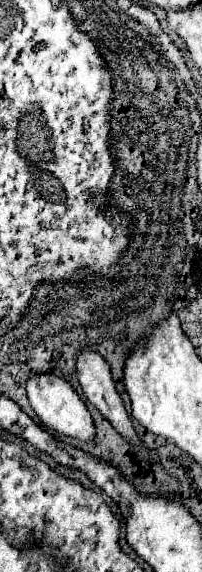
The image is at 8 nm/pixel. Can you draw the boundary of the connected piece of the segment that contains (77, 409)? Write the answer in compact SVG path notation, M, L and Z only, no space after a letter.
M35 374L27 382L27 396L31 402L31 408L35 414L41 418L41 422L47 428L53 428L55 432L63 436L71 436L83 442L93 442L95 440L95 426L93 418L87 410L87 406L81 402L81 398L75 394L71 384L55 374Z

